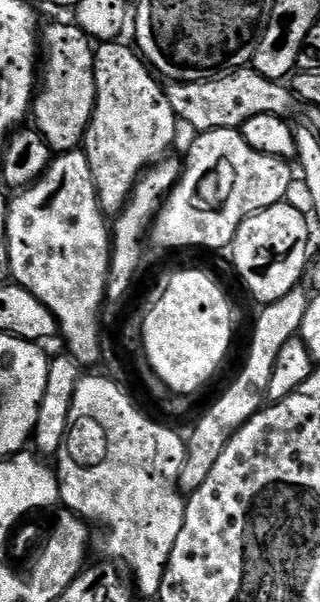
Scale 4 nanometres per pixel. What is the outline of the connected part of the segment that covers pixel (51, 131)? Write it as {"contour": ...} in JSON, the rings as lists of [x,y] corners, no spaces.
{"contour":[[[74,21],[54,23],[47,31],[45,28],[41,32],[40,63],[44,70],[41,72],[40,86],[37,88],[32,104],[32,123],[36,130],[46,139],[51,152],[77,151],[83,146],[86,131],[92,121],[92,113],[96,109],[95,50],[96,47],[91,37]]]}

